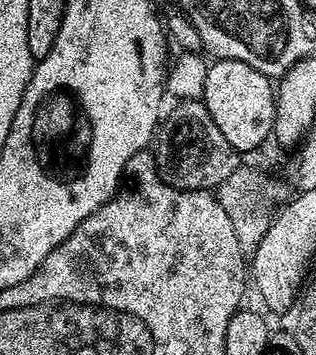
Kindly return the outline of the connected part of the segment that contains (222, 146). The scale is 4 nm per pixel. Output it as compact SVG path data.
M201 99L178 100L174 105L171 112L169 109L165 113L152 148L160 178L182 192L216 190L240 167L240 154L228 143L228 138L224 138L216 122L212 122L212 114L208 114Z

